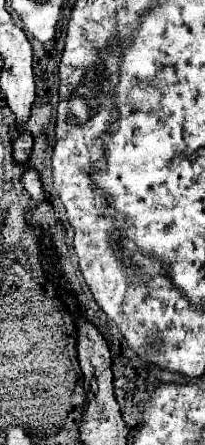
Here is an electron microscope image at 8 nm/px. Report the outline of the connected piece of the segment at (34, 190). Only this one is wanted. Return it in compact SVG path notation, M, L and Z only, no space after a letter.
M27 170L23 174L23 186L25 190L31 194L31 198L35 202L41 202L43 200L43 188L41 188L41 180L39 180L39 174L35 170Z

